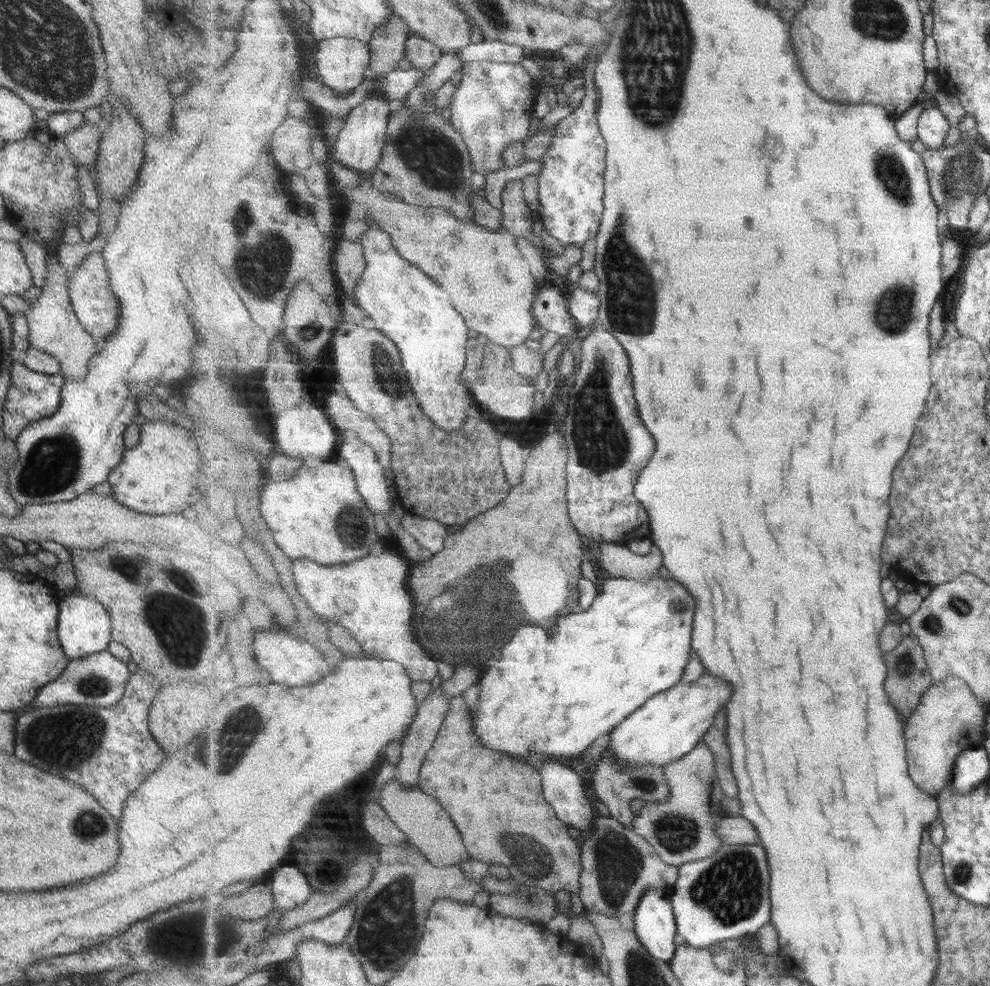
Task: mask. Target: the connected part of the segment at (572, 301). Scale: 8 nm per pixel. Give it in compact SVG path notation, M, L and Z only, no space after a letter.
M578 285L568 288L567 292L570 313L578 320L579 326L589 329L599 318L600 298Z

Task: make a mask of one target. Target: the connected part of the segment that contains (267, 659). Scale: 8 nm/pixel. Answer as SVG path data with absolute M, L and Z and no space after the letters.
M259 632L255 638L255 652L257 652L259 664L273 676L277 684L307 686L307 684L319 682L321 678L325 678L333 671L333 666L315 646L281 632Z

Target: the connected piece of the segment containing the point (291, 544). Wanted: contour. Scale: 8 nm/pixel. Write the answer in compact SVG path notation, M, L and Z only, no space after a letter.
M328 460L321 466L317 465L317 462L310 468L307 464L302 465L295 471L295 476L291 480L267 484L261 496L260 509L276 543L293 560L309 558L323 566L348 564L371 554L375 542L381 540L377 532L376 516L361 496L356 483L356 474L349 464L343 468L336 461Z

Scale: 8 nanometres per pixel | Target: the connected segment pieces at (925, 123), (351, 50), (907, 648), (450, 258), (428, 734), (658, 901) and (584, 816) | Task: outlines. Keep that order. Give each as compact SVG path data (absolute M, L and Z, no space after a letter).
M937 106L925 109L918 122L918 138L929 149L940 149L951 130L945 113Z
M347 37L319 41L315 64L323 82L339 96L346 96L370 75L370 43Z
M908 634L891 652L884 653L888 664L888 676L885 680L885 692L895 710L906 720L911 718L915 708L919 706L923 694L933 686L934 679L924 655L924 648L913 634Z
M370 183L360 184L345 190L345 198L351 198L359 204L365 204L369 210L369 218L377 223L381 230L391 236L400 255L414 266L421 266L425 274L429 274L437 284L447 290L449 300L455 310L465 314L465 322L471 330L481 332L481 338L495 342L507 348L526 344L536 336L537 322L534 314L534 300L536 300L540 282L531 274L529 266L517 244L515 235L509 233L505 224L497 232L489 231L476 222L463 222L445 208L421 207L405 203L393 192L382 192Z
M440 681L430 690L427 698L422 702L417 718L410 724L408 734L402 744L402 760L398 762L395 777L404 784L404 786L415 786L420 781L420 772L425 762L425 757L433 749L437 735L440 733L445 718L451 708L453 697L447 695L445 691L439 690Z
M647 889L644 892L634 914L634 930L654 958L667 963L676 958L676 911L664 889Z
M544 758L537 771L544 778L547 802L556 810L557 817L581 832L591 833L597 812L585 794L583 778L565 760Z

